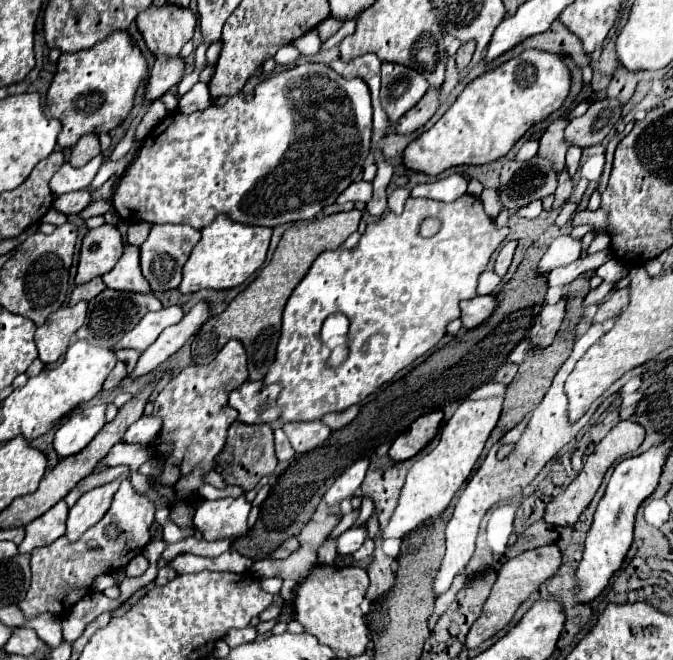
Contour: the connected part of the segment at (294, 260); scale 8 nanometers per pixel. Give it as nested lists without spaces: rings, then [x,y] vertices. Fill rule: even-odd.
[[[350,210],[350,212],[340,212],[326,216],[322,220],[314,220],[308,224],[294,224],[290,226],[274,256],[272,262],[258,274],[258,278],[244,290],[240,292],[228,308],[220,316],[212,316],[206,320],[202,330],[194,336],[192,340],[192,358],[194,364],[208,364],[216,358],[216,354],[222,350],[222,346],[230,340],[236,338],[244,344],[248,350],[248,370],[250,370],[250,380],[252,374],[266,374],[268,366],[274,362],[276,346],[280,340],[280,326],[282,326],[282,312],[286,306],[286,300],[290,298],[292,290],[298,286],[298,282],[306,276],[308,268],[316,260],[318,254],[326,250],[336,250],[344,244],[344,240],[358,230],[358,222],[362,218],[360,210]]]

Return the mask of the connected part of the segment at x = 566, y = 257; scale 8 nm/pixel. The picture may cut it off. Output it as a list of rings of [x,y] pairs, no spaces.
[[[560,236],[556,238],[546,254],[542,256],[540,264],[538,264],[538,272],[550,272],[556,266],[566,266],[572,264],[574,260],[578,260],[582,254],[582,242],[572,238],[572,236]]]

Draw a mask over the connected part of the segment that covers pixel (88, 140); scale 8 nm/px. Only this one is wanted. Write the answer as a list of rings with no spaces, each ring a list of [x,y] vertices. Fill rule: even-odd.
[[[86,134],[78,140],[78,144],[72,148],[70,154],[70,164],[76,168],[86,166],[94,156],[100,154],[100,144],[98,144],[98,136],[96,134]]]

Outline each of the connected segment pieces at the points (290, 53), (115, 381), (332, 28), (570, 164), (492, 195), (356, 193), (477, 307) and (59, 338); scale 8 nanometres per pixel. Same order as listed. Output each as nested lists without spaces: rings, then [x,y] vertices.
[[[288,44],[288,46],[284,46],[282,50],[278,50],[278,54],[276,54],[276,62],[284,66],[284,64],[294,62],[298,56],[300,56],[298,48],[296,48],[296,46],[292,46],[292,44]]]
[[[118,362],[116,364],[116,368],[108,374],[108,378],[106,378],[106,382],[104,382],[104,390],[112,390],[112,388],[116,388],[118,384],[120,384],[120,380],[122,378],[126,378],[126,366],[124,366],[124,362]]]
[[[328,18],[328,20],[324,20],[324,22],[318,26],[320,38],[322,38],[322,40],[330,38],[332,34],[336,34],[336,32],[338,32],[338,28],[340,28],[342,24],[344,24],[344,22],[340,22],[340,20],[336,20],[336,18]]]
[[[570,146],[568,154],[566,154],[566,168],[568,168],[570,176],[574,176],[574,172],[578,170],[580,156],[582,156],[582,148],[578,148],[578,146]]]
[[[486,188],[486,190],[480,194],[480,200],[482,200],[484,210],[486,210],[486,214],[488,214],[490,218],[496,218],[498,212],[502,210],[502,206],[500,206],[500,194],[498,194],[498,190],[494,190],[494,188]]]
[[[352,182],[340,196],[338,196],[338,204],[344,202],[368,202],[372,198],[372,184],[370,182]]]
[[[488,294],[488,296],[476,296],[472,300],[462,300],[460,308],[462,308],[462,326],[464,330],[472,330],[476,326],[480,326],[486,318],[492,316],[496,306],[496,296]]]
[[[78,302],[76,306],[62,306],[36,330],[36,346],[38,358],[44,364],[56,362],[66,350],[78,328],[84,324],[88,306],[86,302]]]

